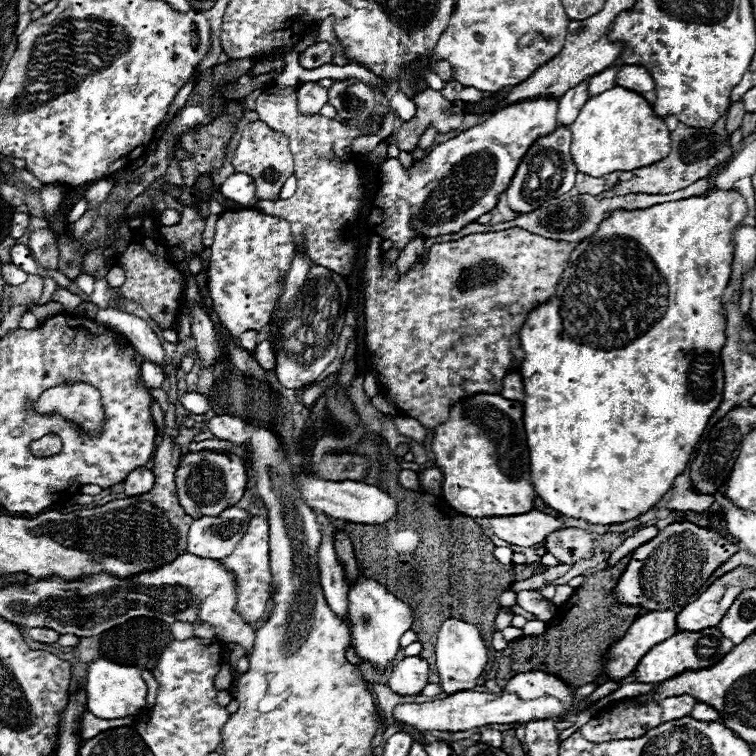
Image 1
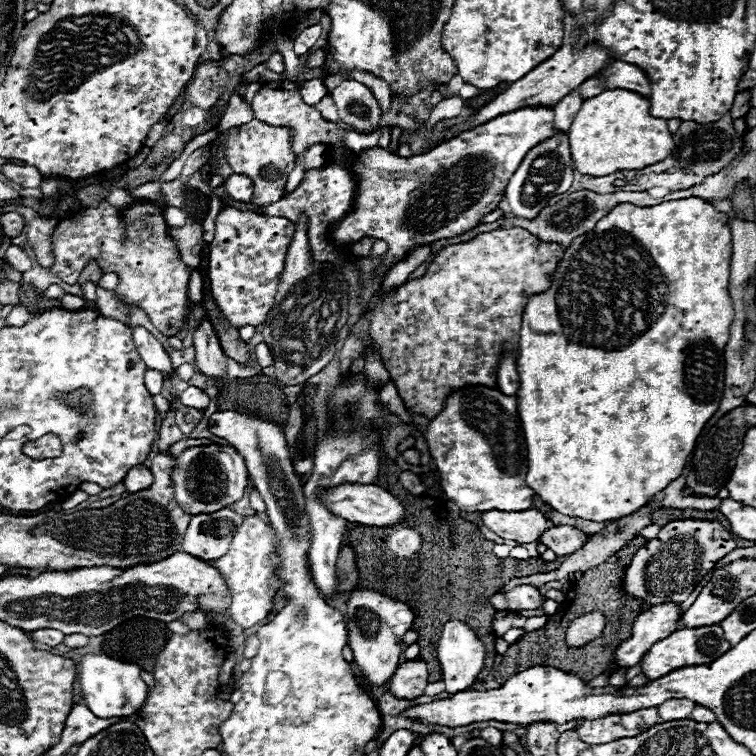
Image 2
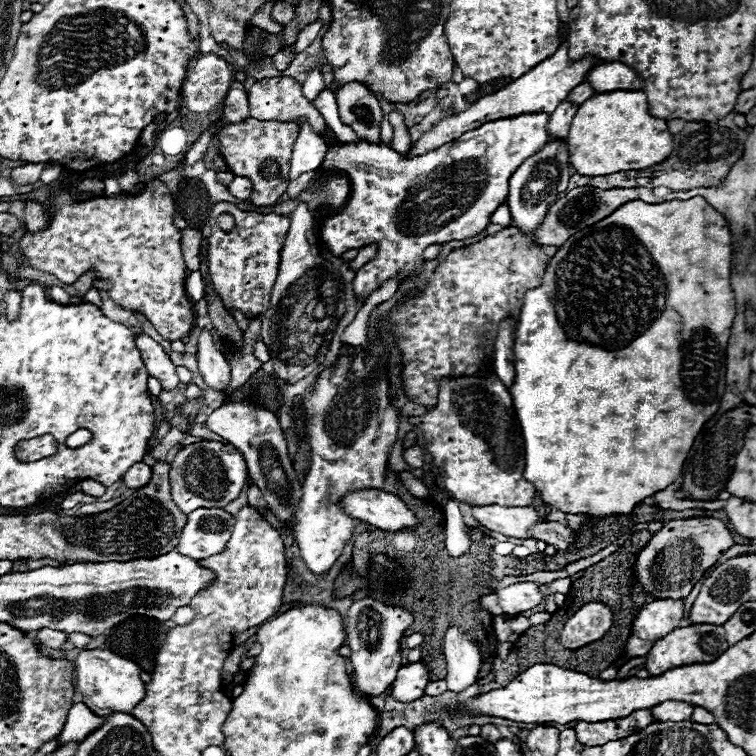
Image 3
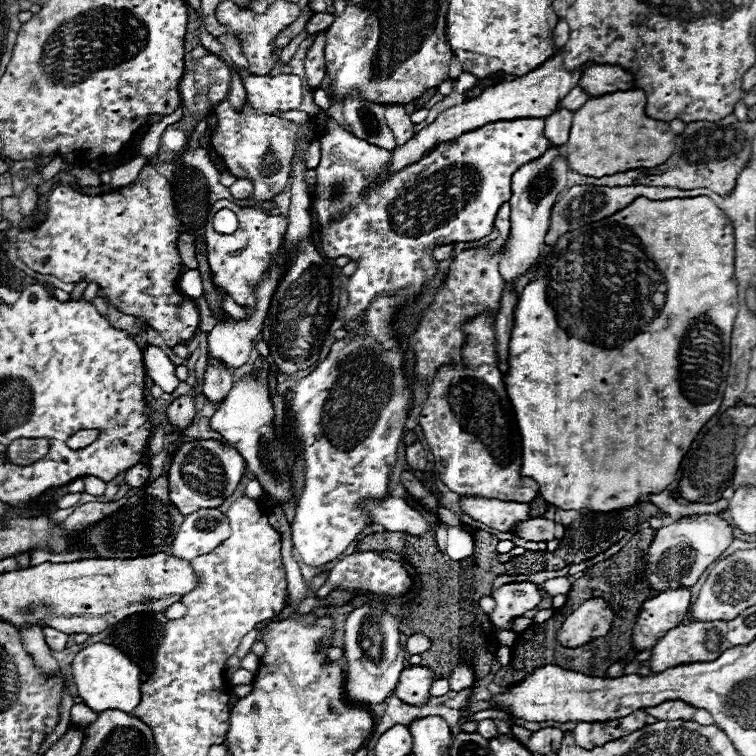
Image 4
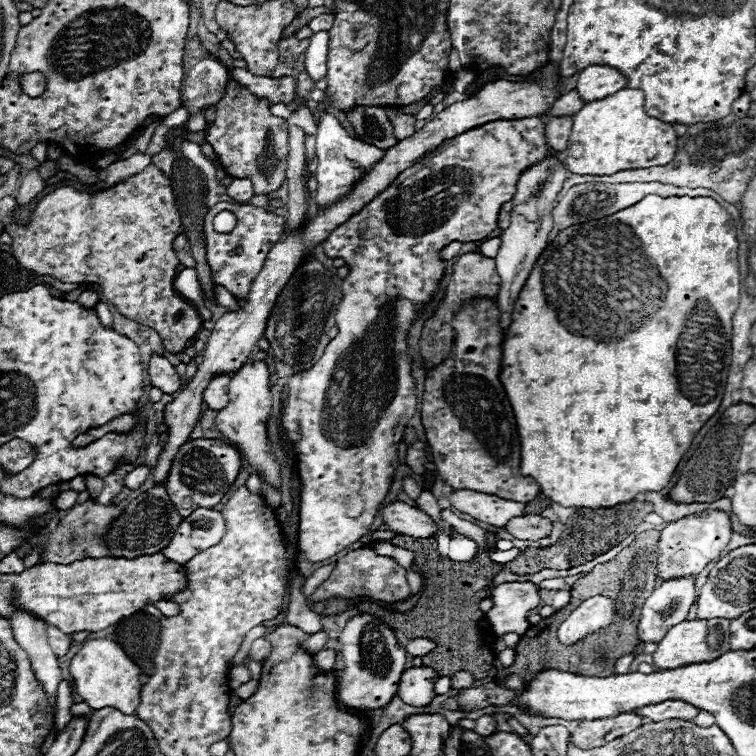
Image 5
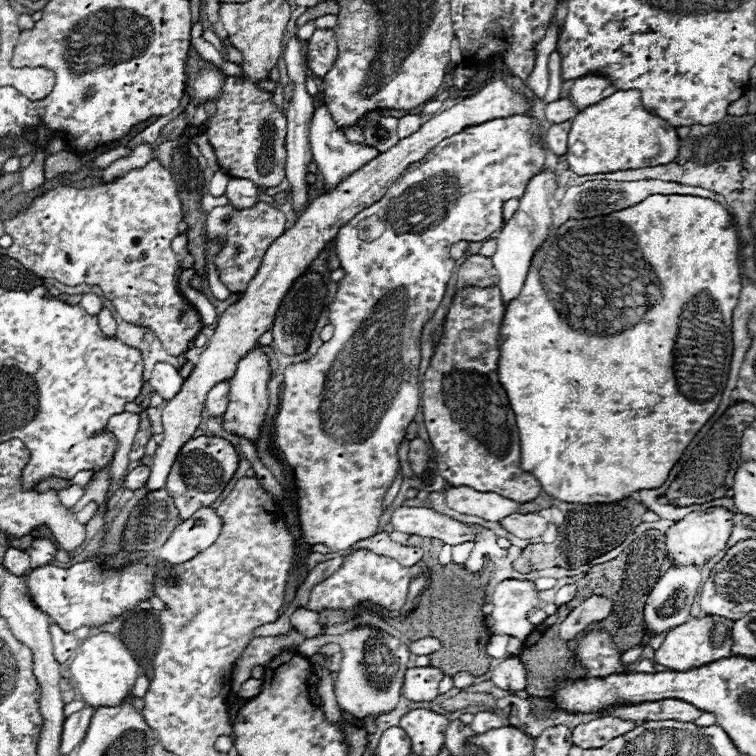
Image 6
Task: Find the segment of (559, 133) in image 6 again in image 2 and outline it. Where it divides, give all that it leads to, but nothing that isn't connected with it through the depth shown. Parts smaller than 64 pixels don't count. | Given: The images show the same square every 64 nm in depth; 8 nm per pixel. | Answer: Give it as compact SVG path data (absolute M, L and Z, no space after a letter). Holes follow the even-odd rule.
M578 88L572 90L570 94L566 94L556 106L554 106L554 128L560 132L566 132L574 120L574 116L578 114L580 106L582 106L582 98Z

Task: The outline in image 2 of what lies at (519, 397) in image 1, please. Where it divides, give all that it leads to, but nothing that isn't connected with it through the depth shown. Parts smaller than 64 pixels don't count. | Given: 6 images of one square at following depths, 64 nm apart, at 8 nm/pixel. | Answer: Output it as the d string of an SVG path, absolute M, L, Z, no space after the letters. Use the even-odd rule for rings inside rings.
M506 354L498 366L498 388L506 396L516 396L516 392L520 388L520 376L518 376L512 354Z

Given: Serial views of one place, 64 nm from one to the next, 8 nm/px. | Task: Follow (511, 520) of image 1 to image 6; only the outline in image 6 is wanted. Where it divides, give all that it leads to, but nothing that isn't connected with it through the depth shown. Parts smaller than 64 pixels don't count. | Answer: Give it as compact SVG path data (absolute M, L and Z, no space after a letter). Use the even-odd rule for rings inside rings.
M450 486L446 492L446 504L460 514L478 516L488 522L500 522L500 518L516 514L520 506L510 498L502 498L494 492L478 492L468 486Z

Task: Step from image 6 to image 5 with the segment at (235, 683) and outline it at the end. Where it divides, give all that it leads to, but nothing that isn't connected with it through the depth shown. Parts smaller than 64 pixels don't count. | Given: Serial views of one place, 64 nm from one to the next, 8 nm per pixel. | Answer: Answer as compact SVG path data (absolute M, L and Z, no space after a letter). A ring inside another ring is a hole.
M258 638L252 643L248 656L257 659L258 662L264 662L270 654L270 642L266 638ZM244 663L232 667L228 675L228 684L232 690L251 679L250 672Z

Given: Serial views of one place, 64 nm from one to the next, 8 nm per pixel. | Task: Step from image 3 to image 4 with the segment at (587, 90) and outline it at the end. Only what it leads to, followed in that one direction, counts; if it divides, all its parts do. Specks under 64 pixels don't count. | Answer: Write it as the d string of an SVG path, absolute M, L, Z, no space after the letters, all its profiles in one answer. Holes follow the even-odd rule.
M572 88L562 100L560 100L560 108L566 108L566 110L572 110L572 112L576 112L586 100L588 100L590 96L582 90L582 88Z

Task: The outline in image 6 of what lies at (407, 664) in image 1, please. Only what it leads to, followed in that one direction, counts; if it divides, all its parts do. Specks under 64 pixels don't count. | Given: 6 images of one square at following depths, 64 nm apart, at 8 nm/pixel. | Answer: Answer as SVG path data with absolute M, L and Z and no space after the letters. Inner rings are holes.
M432 666L408 668L404 674L402 696L412 702L432 702L438 696L438 682L442 676L442 670Z

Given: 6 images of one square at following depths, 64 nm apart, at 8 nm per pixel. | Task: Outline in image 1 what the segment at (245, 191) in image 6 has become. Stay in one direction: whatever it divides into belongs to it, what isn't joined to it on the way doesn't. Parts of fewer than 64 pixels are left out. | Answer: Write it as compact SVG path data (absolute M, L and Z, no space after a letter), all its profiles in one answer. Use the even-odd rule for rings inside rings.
M236 172L230 178L226 178L226 182L220 186L220 192L222 192L224 198L234 200L234 202L244 204L244 206L254 206L258 202L256 194L254 194L256 192L256 184L244 172Z

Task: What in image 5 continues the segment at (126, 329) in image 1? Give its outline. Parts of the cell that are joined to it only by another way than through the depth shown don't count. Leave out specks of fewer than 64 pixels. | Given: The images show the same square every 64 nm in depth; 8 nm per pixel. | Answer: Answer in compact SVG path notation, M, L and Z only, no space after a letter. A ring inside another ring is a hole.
M152 354L148 364L148 376L152 386L160 388L164 394L174 394L180 388L180 376L176 374L176 368L170 364L166 356Z

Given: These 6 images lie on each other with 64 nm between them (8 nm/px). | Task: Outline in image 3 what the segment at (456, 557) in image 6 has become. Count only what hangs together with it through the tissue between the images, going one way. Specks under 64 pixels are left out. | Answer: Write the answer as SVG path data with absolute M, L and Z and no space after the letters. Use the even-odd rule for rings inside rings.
M448 500L445 505L445 547L450 556L459 557L468 548L468 534L459 505Z

